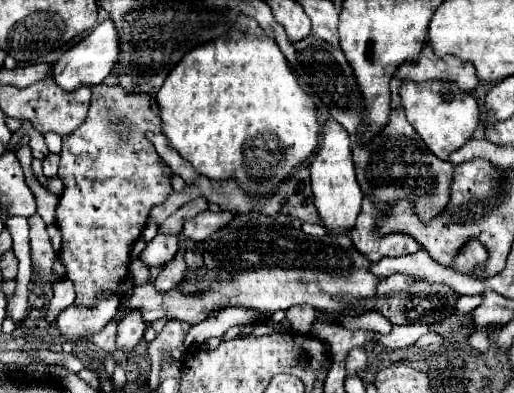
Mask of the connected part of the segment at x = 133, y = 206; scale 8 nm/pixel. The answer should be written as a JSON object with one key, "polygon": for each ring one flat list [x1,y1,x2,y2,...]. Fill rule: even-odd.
{"polygon":[[96,84,92,86,92,104,88,110,86,120,82,122,82,126,78,126,70,136,64,136,64,144,62,144,62,152,60,152,60,170,58,170,58,178,64,182,64,192,60,196,58,208,56,208,56,224,62,232,62,248,60,248,60,260,66,266,66,278,70,278,76,286,76,302,78,304,92,304,96,300,96,292,98,290,114,290,116,284,120,284,126,274,128,274,128,262,130,262,130,246,132,242,142,234,148,214,152,210,152,206,164,202,170,192,170,168,162,162,162,158,156,154,152,142,148,140,150,132,160,132,162,130,162,120,160,116,156,116,150,108,150,96,142,96,142,94,126,94,120,86,104,86,104,84]]}

